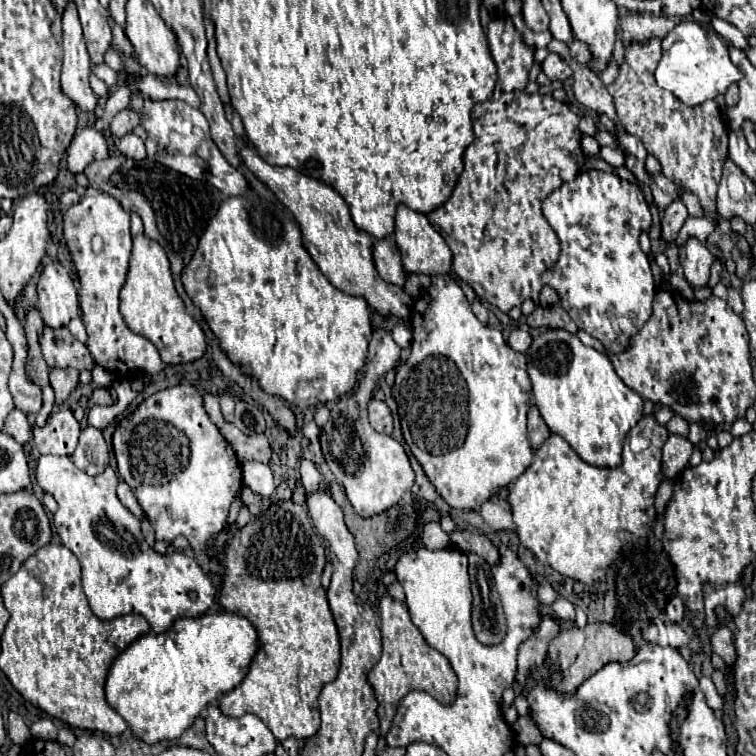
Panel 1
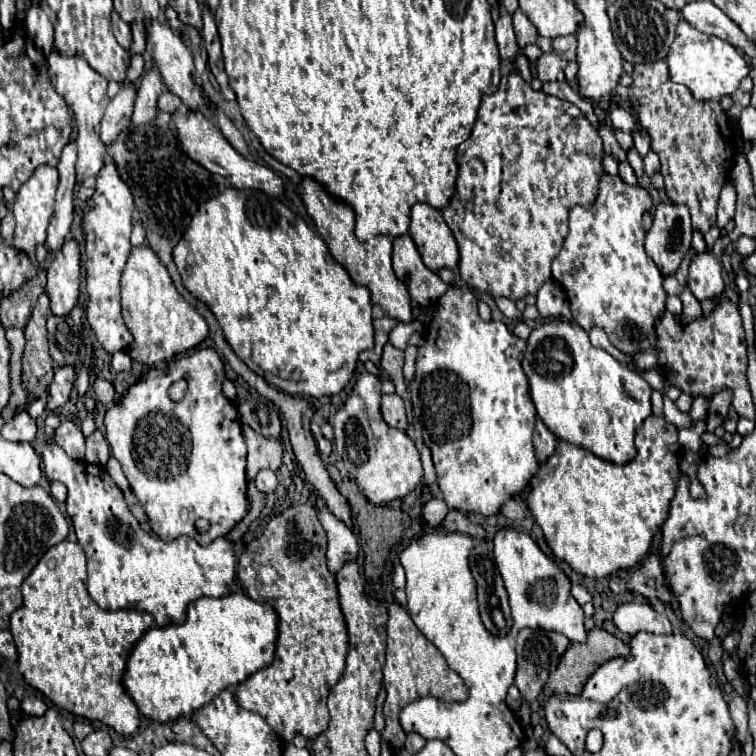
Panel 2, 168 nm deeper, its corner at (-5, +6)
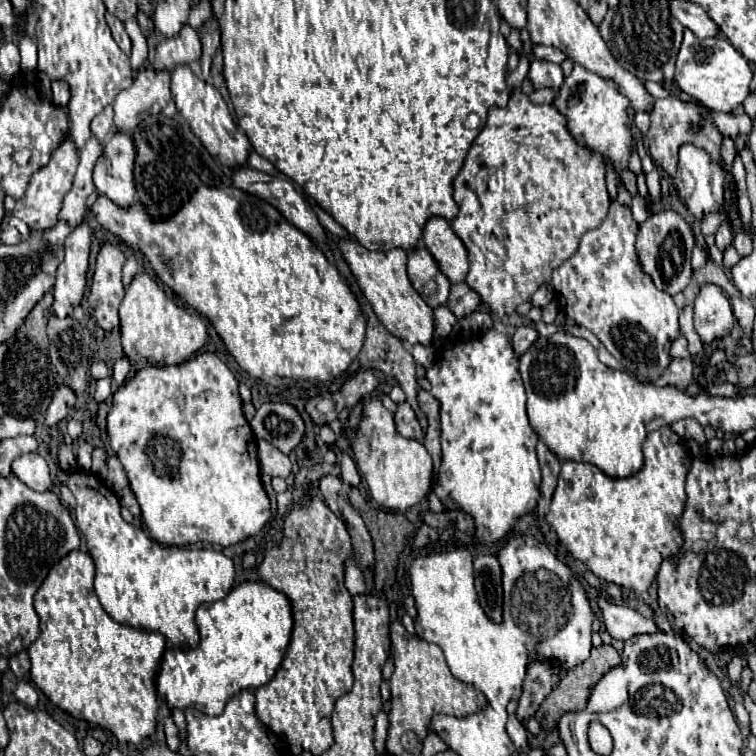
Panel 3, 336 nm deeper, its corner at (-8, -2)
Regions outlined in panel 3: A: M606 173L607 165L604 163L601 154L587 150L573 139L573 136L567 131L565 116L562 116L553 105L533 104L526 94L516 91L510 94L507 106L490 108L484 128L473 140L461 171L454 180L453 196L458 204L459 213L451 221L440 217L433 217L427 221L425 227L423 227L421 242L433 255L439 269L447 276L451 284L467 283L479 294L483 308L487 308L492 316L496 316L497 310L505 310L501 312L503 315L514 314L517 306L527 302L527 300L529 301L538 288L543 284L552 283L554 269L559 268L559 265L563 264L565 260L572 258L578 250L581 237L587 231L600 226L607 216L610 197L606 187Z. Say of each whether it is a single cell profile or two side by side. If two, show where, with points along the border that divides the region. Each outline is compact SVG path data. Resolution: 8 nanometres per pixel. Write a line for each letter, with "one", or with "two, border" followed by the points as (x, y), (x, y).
A: two, border (450, 221), (450, 227), (467, 250), (469, 264), (465, 281)

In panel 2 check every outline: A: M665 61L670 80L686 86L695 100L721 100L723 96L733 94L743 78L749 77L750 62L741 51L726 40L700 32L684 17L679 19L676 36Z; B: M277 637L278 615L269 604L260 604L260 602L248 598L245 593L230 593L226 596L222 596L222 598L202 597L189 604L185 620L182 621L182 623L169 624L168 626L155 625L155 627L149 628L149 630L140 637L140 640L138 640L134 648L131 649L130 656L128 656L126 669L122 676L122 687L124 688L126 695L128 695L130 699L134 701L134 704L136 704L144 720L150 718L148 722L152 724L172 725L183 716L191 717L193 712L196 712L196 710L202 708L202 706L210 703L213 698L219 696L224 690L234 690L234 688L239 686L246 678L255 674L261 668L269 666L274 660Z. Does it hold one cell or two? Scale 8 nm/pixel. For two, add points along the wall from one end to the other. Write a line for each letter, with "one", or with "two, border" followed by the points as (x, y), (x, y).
A: one
B: one

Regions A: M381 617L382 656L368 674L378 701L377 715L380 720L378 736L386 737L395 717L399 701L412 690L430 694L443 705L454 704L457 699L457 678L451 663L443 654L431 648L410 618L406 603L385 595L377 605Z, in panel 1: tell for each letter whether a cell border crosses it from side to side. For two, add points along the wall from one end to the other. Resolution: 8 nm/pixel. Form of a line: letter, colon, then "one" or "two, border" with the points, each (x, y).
A: one

